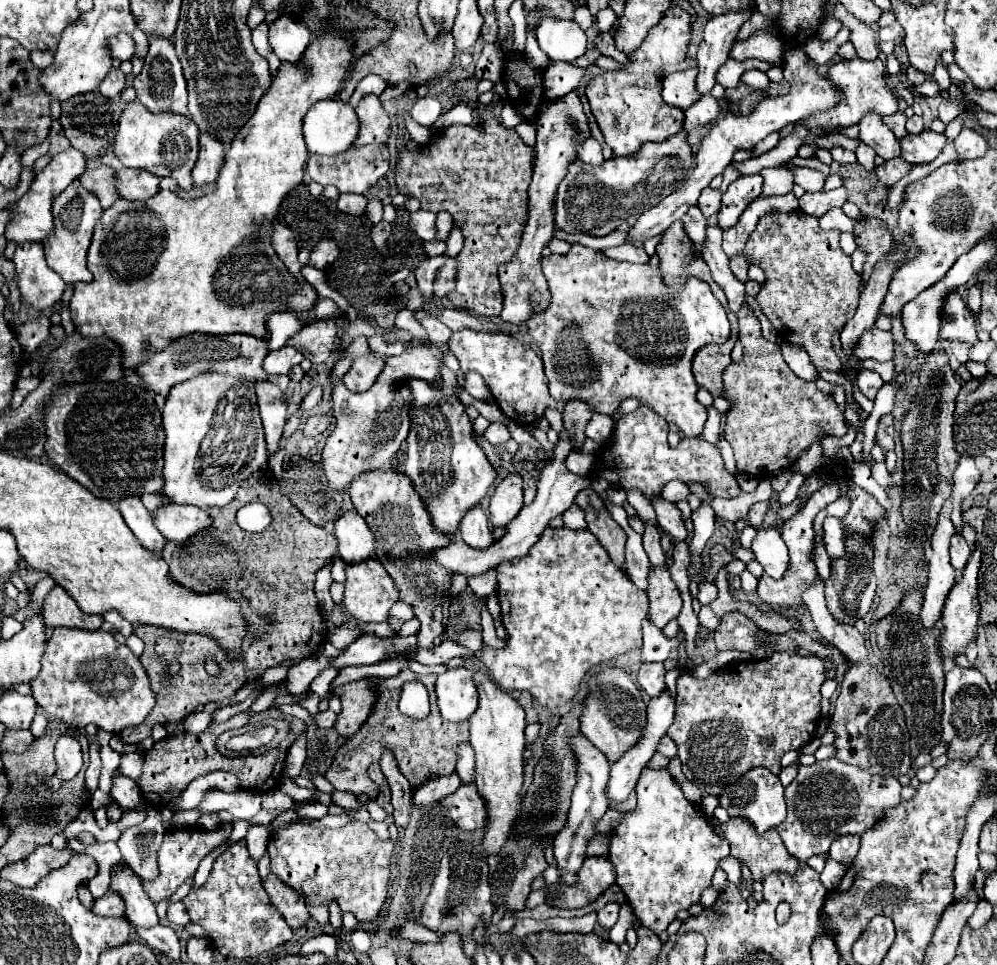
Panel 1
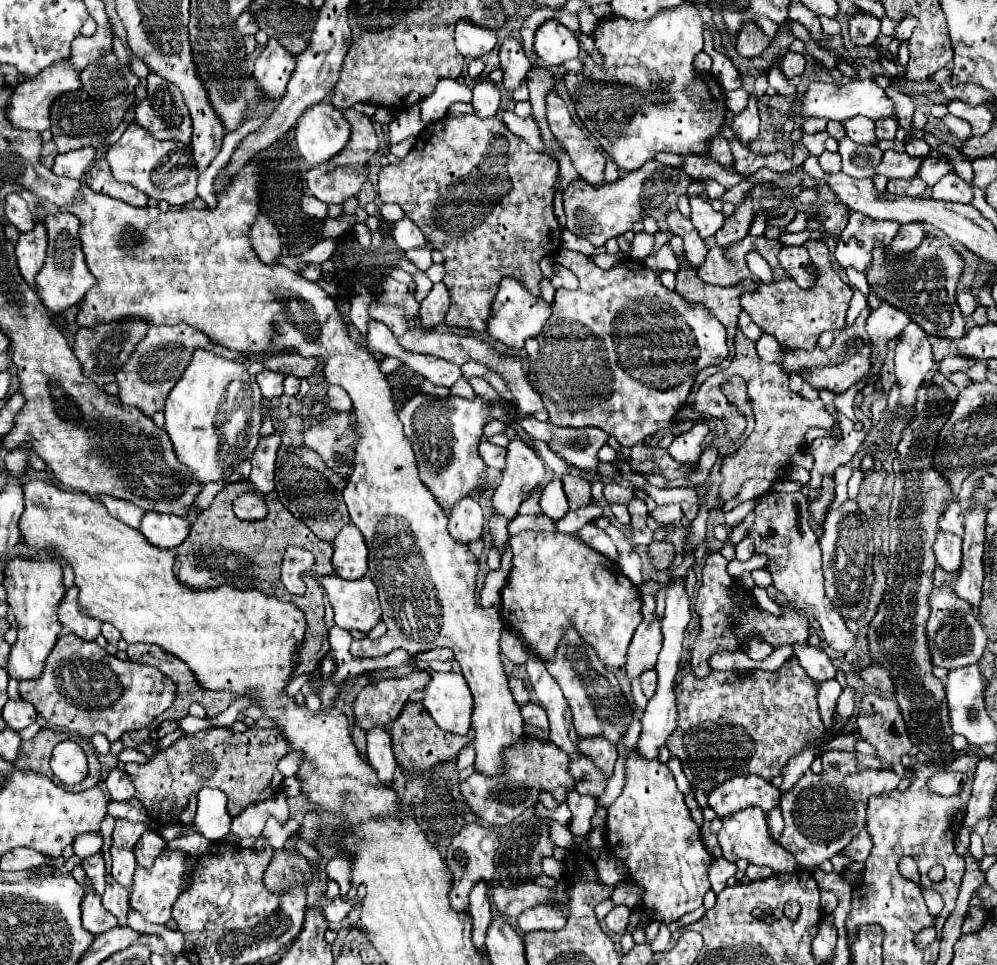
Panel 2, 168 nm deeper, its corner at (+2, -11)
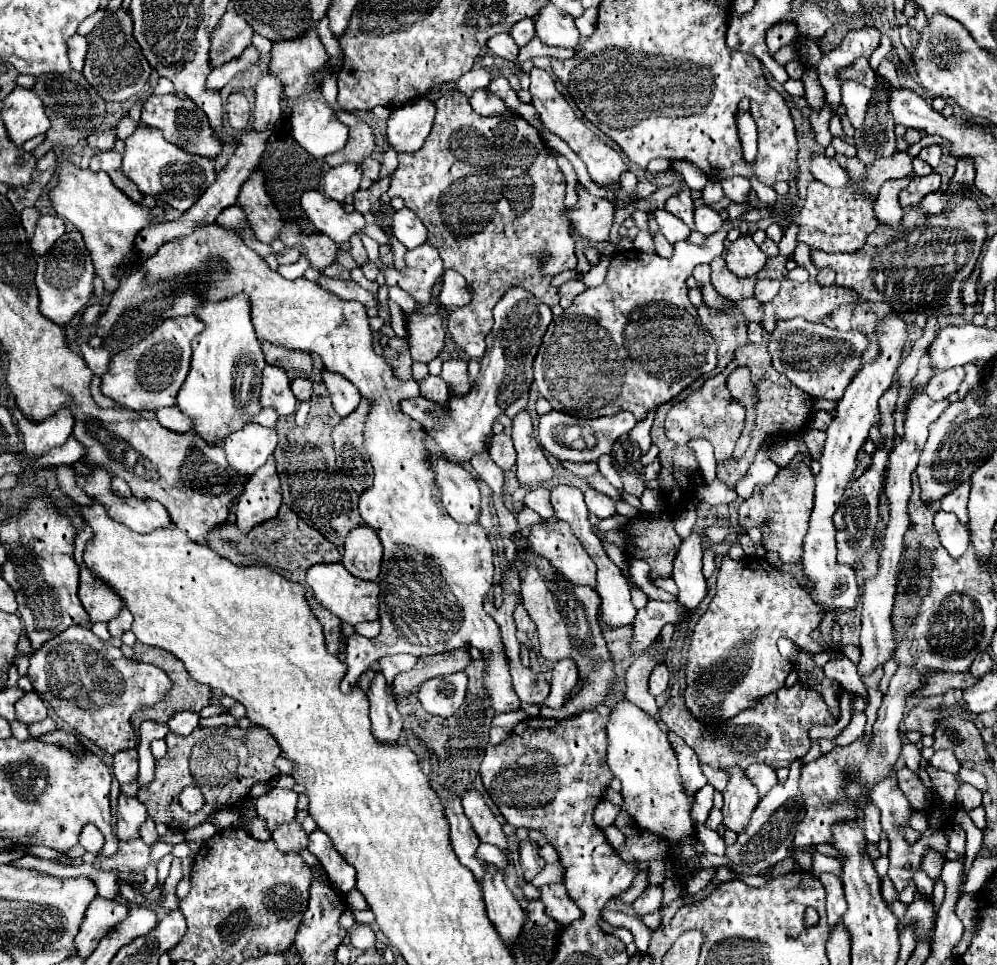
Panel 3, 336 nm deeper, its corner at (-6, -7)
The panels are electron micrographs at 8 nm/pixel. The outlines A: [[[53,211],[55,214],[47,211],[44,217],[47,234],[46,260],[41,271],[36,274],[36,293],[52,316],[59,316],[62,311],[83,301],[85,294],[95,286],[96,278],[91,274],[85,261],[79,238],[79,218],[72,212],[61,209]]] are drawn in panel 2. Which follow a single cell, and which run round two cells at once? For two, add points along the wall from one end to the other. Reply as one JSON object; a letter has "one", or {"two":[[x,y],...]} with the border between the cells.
{"A":"one"}

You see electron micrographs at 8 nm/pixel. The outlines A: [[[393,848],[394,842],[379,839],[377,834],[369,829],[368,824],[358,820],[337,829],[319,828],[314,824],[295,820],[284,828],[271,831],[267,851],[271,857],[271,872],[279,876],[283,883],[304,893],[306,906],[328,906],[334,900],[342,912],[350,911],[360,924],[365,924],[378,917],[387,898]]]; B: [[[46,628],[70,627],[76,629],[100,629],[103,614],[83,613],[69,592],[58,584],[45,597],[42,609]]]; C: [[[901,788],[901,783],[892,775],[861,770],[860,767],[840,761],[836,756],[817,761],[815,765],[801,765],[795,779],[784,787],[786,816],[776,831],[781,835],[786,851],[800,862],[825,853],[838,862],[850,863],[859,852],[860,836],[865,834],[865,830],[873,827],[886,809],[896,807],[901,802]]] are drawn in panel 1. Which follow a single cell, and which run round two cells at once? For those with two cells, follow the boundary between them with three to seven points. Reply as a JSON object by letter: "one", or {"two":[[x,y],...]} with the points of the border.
{"A":"one","B":"one","C":{"two":[[860,835],[850,833],[838,836],[830,844],[828,853]]}}

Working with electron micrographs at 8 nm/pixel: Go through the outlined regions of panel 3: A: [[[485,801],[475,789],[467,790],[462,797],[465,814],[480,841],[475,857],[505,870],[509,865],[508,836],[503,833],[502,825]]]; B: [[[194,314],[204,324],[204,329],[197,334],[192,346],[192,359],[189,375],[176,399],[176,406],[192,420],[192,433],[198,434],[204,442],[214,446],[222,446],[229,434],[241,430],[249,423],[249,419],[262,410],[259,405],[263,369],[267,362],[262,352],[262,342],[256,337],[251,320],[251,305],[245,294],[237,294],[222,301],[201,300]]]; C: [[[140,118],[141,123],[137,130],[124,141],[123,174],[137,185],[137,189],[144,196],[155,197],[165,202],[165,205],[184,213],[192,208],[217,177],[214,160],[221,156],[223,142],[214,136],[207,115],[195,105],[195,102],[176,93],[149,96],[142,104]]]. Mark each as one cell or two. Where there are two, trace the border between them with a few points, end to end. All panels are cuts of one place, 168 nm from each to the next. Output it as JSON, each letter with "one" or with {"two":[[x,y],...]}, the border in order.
{"A":{"two":[[480,843],[486,841],[507,850]]},"B":"one","C":{"two":[[141,123],[157,128],[168,141],[182,149],[196,155],[209,157],[213,161]]}}

